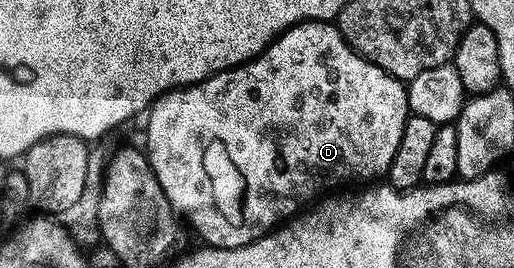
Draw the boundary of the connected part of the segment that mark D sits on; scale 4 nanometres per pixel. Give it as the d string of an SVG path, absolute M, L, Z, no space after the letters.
M300 21L288 28L285 33L281 33L260 56L245 61L243 65L235 65L232 69L215 73L213 77L207 77L197 85L185 85L158 98L147 114L146 152L150 167L154 167L158 183L162 183L166 199L189 226L192 224L200 232L200 237L204 240L201 242L214 249L233 249L249 245L259 237L271 233L273 229L295 218L305 207L323 198L329 191L339 190L336 189L339 185L352 185L355 181L372 183L383 178L394 159L395 152L398 151L398 145L402 143L403 131L409 116L408 90L405 82L391 77L389 73L382 71L382 67L370 63L365 57L353 51L344 42L343 35L332 21Z

